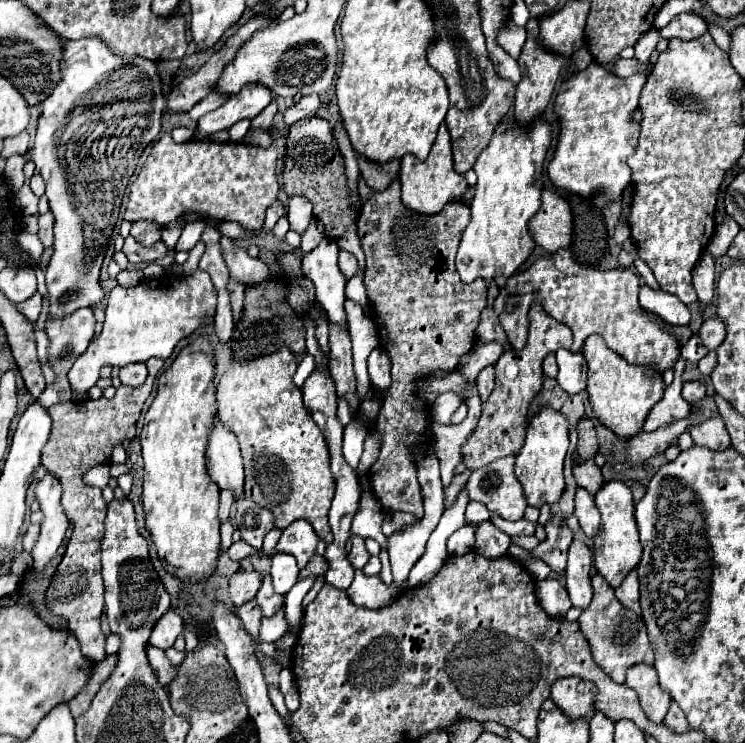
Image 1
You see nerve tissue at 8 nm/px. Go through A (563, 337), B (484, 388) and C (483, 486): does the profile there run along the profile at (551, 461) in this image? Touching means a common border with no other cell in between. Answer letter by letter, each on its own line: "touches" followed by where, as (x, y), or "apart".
A: touches (524, 436)
B: apart
C: touches (519, 481)

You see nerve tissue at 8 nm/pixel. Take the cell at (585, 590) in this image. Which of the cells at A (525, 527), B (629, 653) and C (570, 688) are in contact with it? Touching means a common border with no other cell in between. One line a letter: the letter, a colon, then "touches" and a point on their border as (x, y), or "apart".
A: apart
B: touches (592, 594)
C: apart

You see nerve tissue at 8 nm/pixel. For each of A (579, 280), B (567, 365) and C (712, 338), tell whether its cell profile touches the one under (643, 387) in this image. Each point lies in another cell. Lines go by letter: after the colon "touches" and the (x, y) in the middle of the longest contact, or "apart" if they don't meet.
A: touches (618, 354)
B: touches (587, 368)
C: apart

